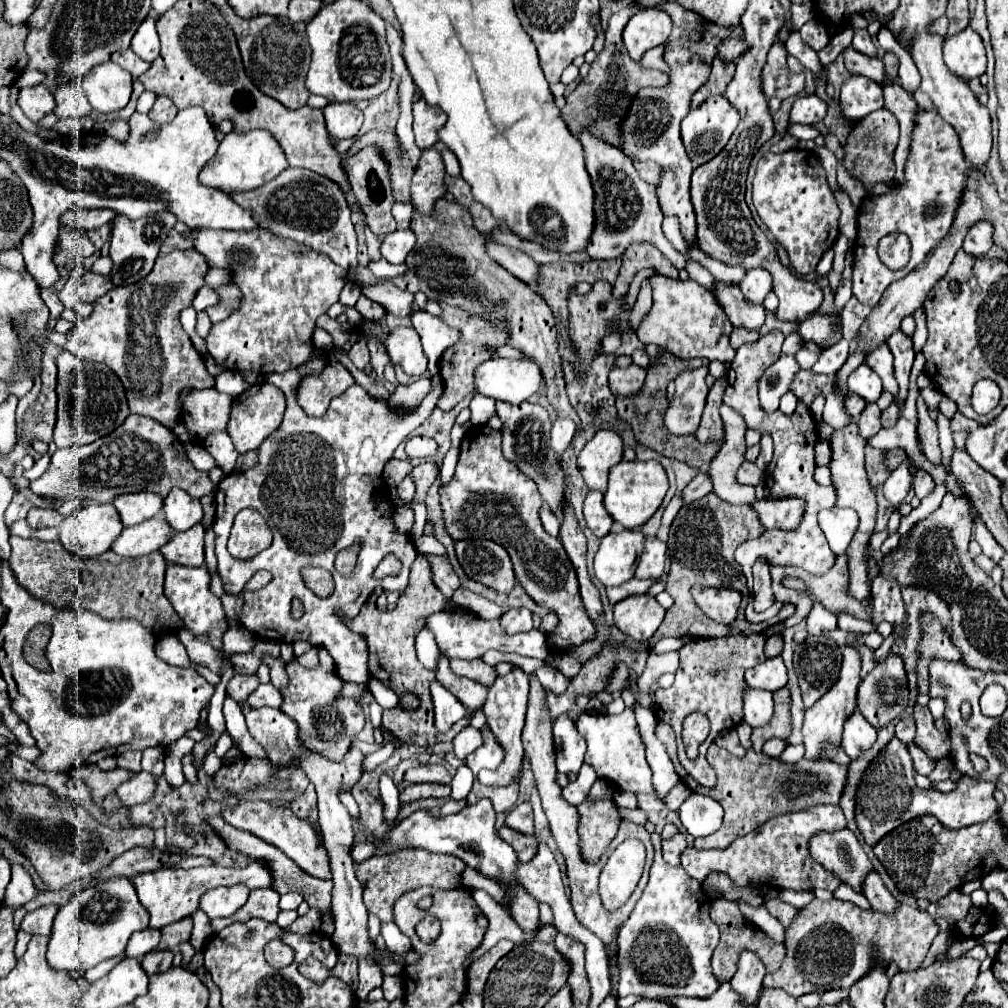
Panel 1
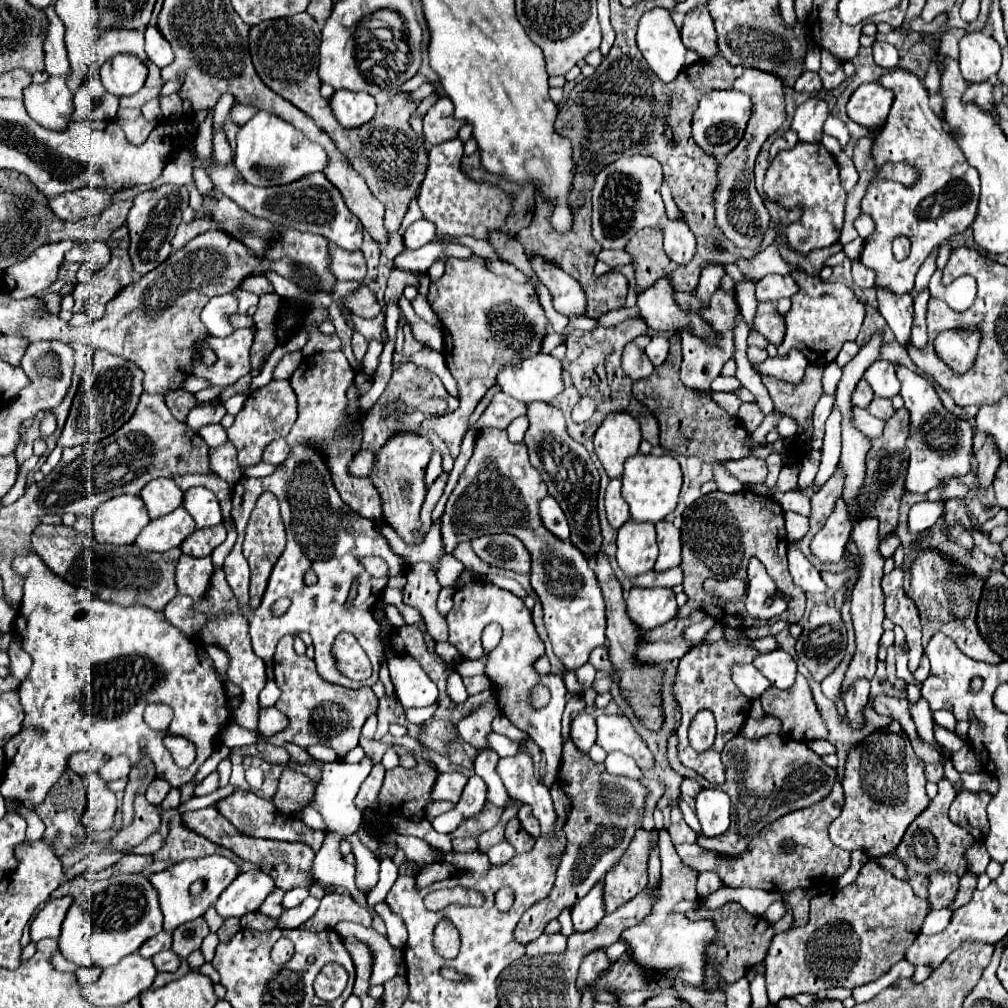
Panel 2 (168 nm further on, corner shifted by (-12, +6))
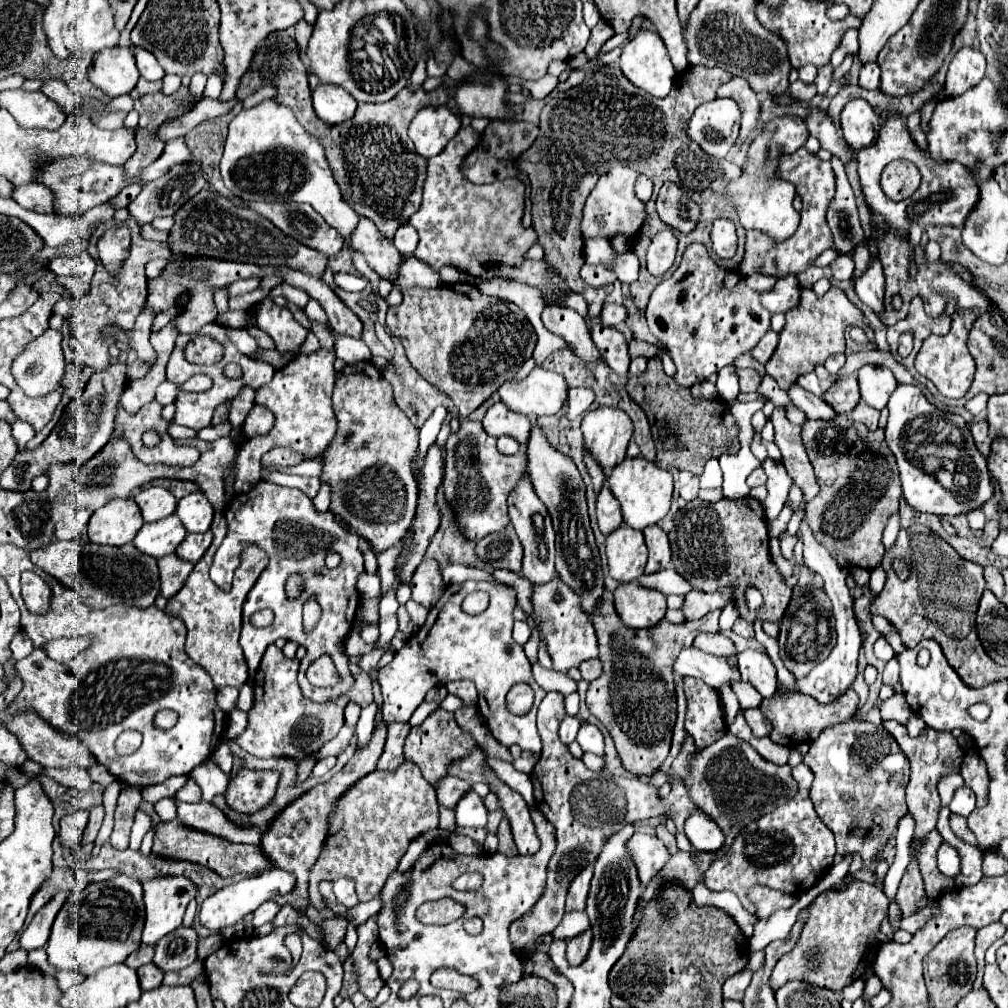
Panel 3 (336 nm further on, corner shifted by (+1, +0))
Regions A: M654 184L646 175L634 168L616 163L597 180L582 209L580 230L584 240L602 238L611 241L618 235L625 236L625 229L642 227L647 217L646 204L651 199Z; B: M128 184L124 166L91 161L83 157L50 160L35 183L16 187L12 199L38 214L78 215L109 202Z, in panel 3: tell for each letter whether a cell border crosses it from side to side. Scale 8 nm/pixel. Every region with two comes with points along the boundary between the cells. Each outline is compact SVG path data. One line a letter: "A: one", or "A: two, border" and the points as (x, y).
A: two, border (640, 174), (636, 178), (634, 192), (646, 203)
B: two, border (36, 182), (42, 182), (52, 191), (56, 211)

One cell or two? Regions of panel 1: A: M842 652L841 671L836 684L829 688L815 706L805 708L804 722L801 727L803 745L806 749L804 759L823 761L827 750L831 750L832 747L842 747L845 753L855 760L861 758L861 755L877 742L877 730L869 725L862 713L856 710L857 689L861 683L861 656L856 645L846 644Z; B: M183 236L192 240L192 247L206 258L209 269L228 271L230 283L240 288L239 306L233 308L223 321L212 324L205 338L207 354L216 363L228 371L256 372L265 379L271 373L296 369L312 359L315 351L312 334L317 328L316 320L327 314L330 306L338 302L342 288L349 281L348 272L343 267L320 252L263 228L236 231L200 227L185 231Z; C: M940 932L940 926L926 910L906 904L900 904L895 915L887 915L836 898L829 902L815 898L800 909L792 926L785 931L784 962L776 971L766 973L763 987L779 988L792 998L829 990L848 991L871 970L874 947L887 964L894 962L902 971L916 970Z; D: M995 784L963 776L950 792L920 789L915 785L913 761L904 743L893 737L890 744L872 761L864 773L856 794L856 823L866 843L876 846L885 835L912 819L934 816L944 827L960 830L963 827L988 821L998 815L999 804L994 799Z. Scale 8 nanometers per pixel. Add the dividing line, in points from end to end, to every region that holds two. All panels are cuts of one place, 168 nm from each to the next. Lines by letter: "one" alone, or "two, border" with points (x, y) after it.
A: two, border (856, 711), (844, 724), (840, 740), (841, 746)
B: one
C: one
D: one

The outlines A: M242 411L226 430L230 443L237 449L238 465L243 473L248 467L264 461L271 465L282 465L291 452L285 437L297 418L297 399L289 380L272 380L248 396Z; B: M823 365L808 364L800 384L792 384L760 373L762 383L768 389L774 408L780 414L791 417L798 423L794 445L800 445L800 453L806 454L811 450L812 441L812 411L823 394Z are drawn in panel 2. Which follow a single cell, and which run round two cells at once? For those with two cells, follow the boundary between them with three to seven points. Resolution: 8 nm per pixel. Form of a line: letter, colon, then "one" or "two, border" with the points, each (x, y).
A: two, border (284, 438), (279, 437), (272, 440), (263, 450), (261, 454), (262, 460)
B: one

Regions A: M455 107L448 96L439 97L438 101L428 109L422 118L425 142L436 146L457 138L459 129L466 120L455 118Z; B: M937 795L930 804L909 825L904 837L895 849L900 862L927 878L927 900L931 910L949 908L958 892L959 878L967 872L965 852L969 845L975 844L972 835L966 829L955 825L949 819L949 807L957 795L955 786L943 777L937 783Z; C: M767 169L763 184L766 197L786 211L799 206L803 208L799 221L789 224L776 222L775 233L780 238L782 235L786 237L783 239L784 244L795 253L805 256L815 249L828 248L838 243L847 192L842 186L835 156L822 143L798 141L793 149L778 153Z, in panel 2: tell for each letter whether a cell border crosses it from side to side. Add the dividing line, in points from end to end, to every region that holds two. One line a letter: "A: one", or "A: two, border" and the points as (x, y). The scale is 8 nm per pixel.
A: one
B: two, border (926, 876), (932, 870), (939, 870), (953, 872), (959, 877)
C: one

